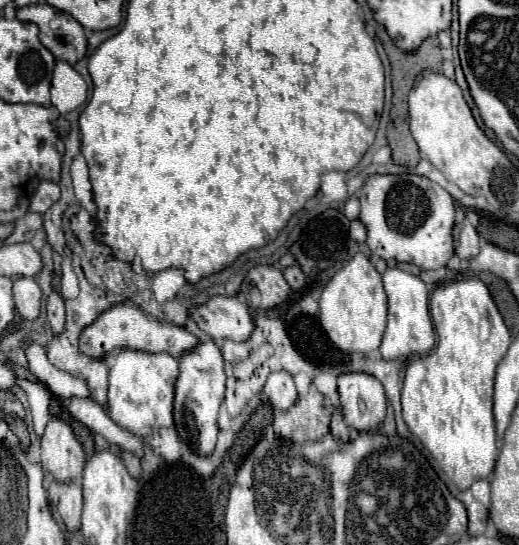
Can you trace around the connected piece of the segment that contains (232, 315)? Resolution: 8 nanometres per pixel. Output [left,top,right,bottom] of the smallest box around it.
[192,297,256,341]

